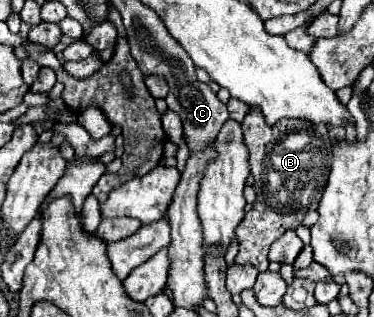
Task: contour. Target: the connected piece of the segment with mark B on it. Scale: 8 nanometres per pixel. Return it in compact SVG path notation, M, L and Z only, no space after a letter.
M250 111L242 121L244 141L250 149L250 167L254 175L256 201L238 225L236 237L240 241L240 253L236 261L254 265L258 271L268 269L268 249L288 229L302 225L306 209L318 207L324 185L330 173L332 141L324 123L306 123L300 119L284 119L282 123L268 125L260 111Z

